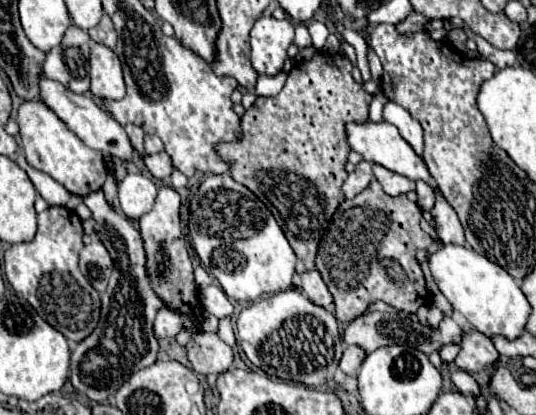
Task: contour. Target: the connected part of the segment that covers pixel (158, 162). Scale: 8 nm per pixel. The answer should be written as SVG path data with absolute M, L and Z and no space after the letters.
M162 151L162 153L156 153L152 157L144 157L144 163L148 167L148 171L160 179L160 181L168 181L170 179L170 173L174 171L174 165L172 165L172 159Z

